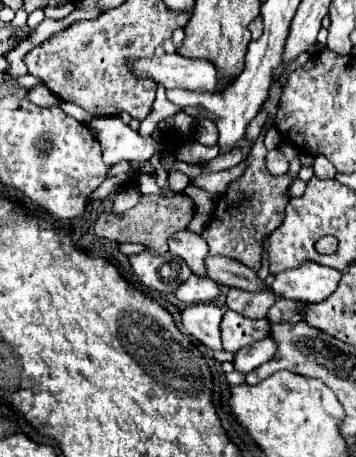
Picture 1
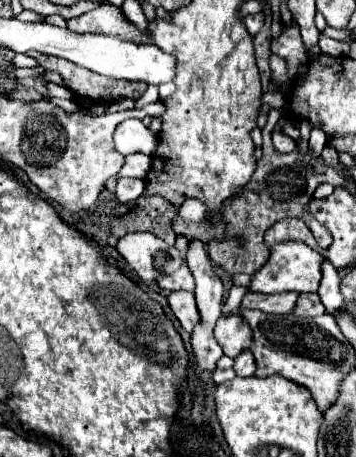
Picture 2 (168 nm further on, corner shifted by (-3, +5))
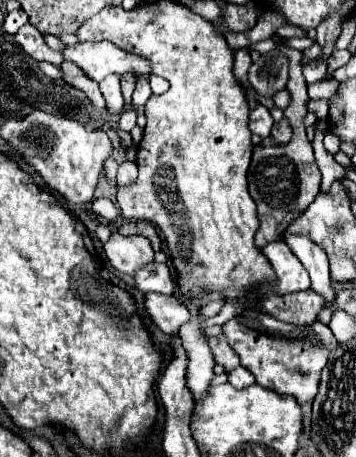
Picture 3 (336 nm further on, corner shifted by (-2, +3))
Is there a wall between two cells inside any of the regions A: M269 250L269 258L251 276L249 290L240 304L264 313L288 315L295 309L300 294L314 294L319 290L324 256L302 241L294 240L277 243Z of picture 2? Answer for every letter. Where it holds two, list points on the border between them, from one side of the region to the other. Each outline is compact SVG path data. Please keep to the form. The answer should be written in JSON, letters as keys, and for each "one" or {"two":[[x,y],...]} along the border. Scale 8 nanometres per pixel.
{"A":{"two":[[248,292],[273,293],[295,291],[300,293]]}}

